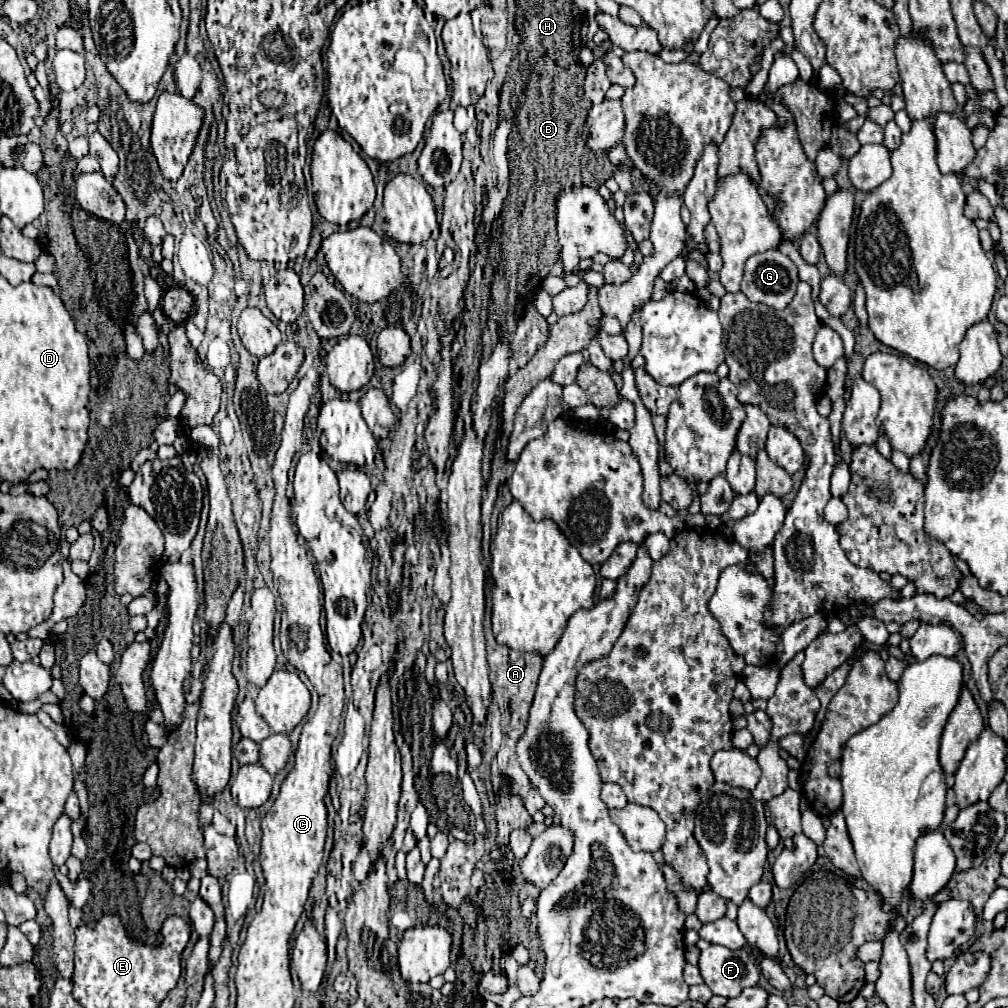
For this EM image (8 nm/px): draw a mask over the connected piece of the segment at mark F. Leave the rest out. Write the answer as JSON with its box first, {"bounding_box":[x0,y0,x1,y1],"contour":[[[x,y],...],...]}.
{"bounding_box":[698,944,760,998],"contour":[[[710,944],[706,950],[702,950],[698,968],[710,990],[726,998],[734,998],[744,988],[756,986],[760,978],[756,960],[742,948],[730,950]]]}

